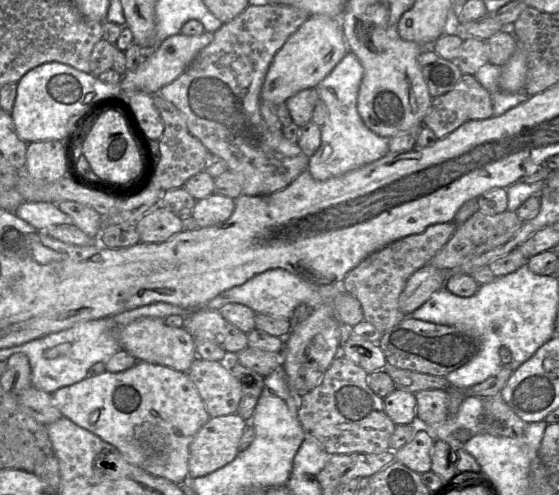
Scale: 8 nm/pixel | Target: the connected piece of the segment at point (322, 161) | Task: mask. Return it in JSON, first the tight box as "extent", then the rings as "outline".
{"extent":[308,51,389,181],"outline":[[[348,51],[335,68],[315,87],[319,99],[328,108],[328,118],[321,127],[321,144],[308,161],[308,171],[315,180],[324,181],[343,175],[370,164],[389,152],[389,138],[373,133],[358,113],[357,101],[362,78],[363,67],[358,57]]]}

